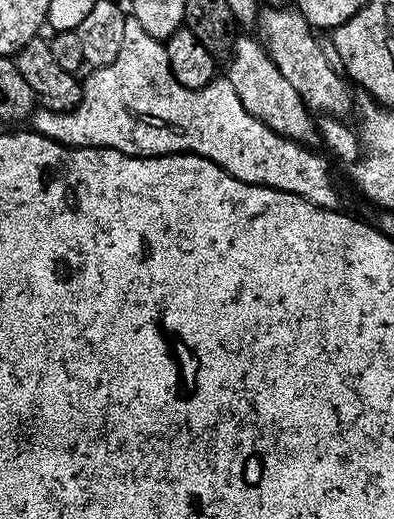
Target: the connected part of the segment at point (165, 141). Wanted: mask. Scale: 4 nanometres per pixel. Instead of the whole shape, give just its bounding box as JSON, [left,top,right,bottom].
[33,18,340,211]

